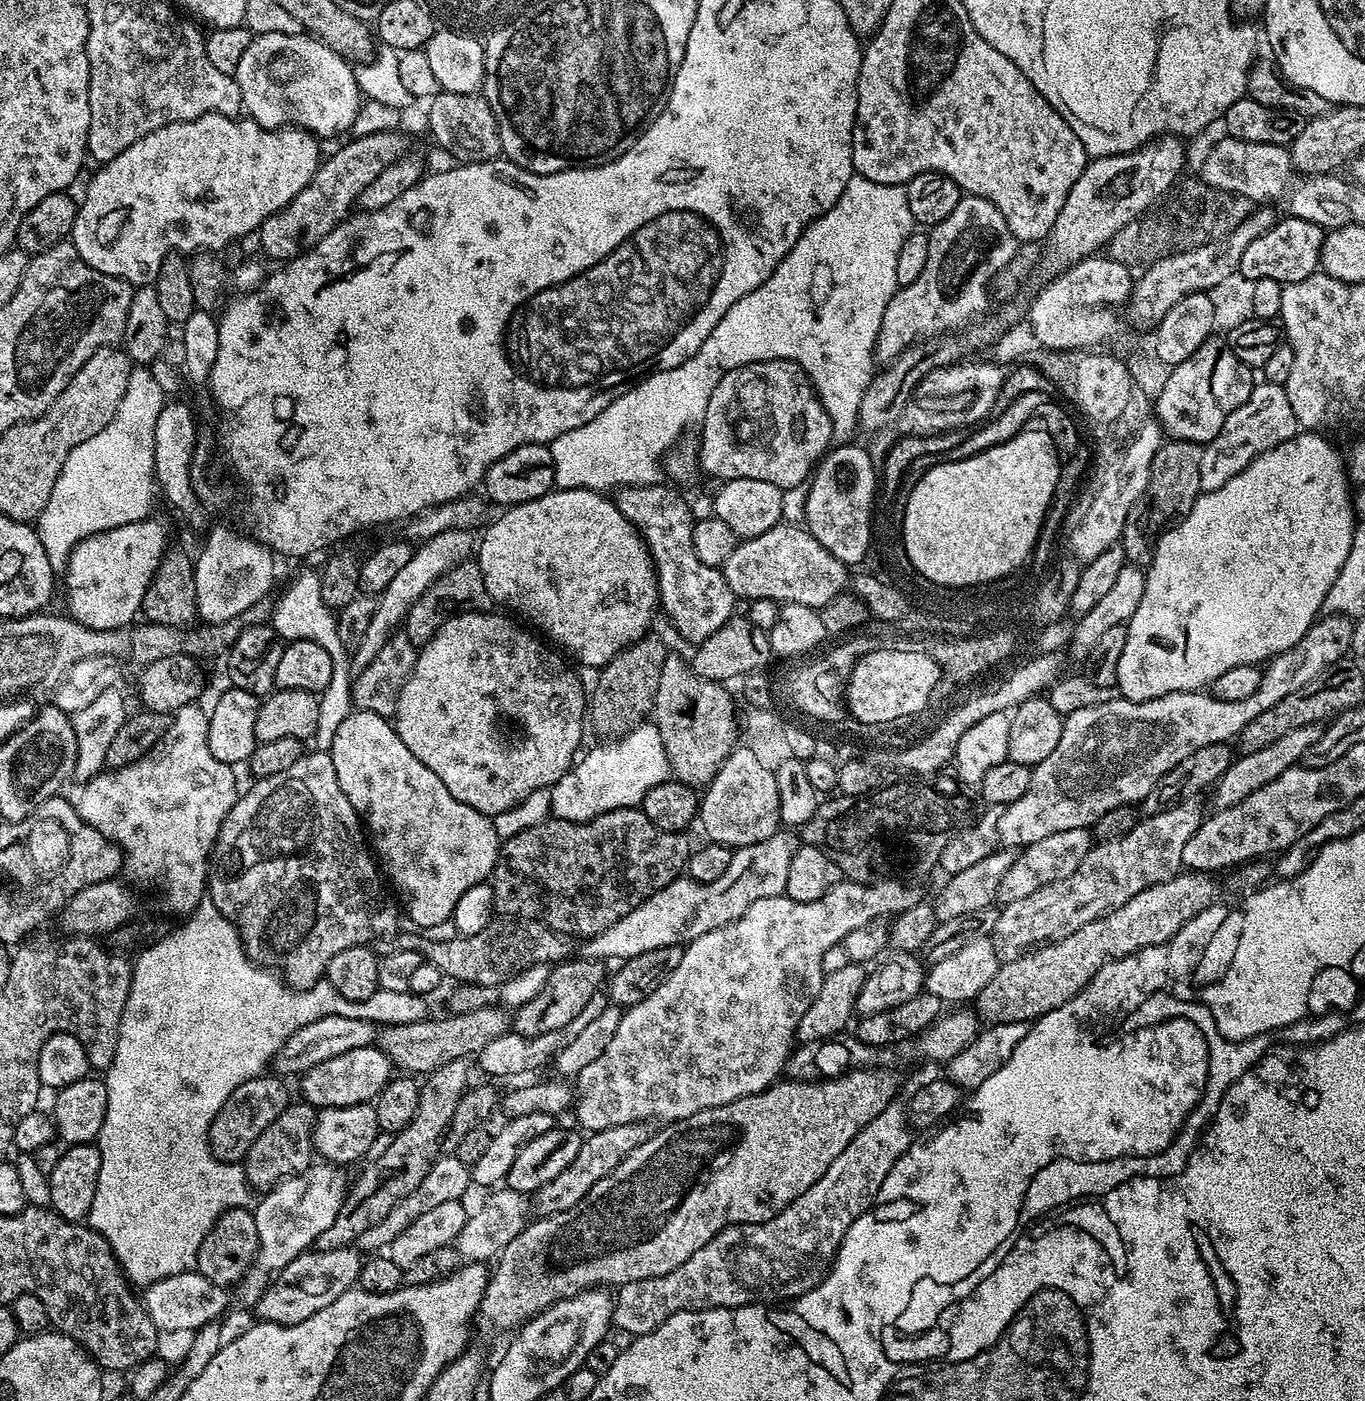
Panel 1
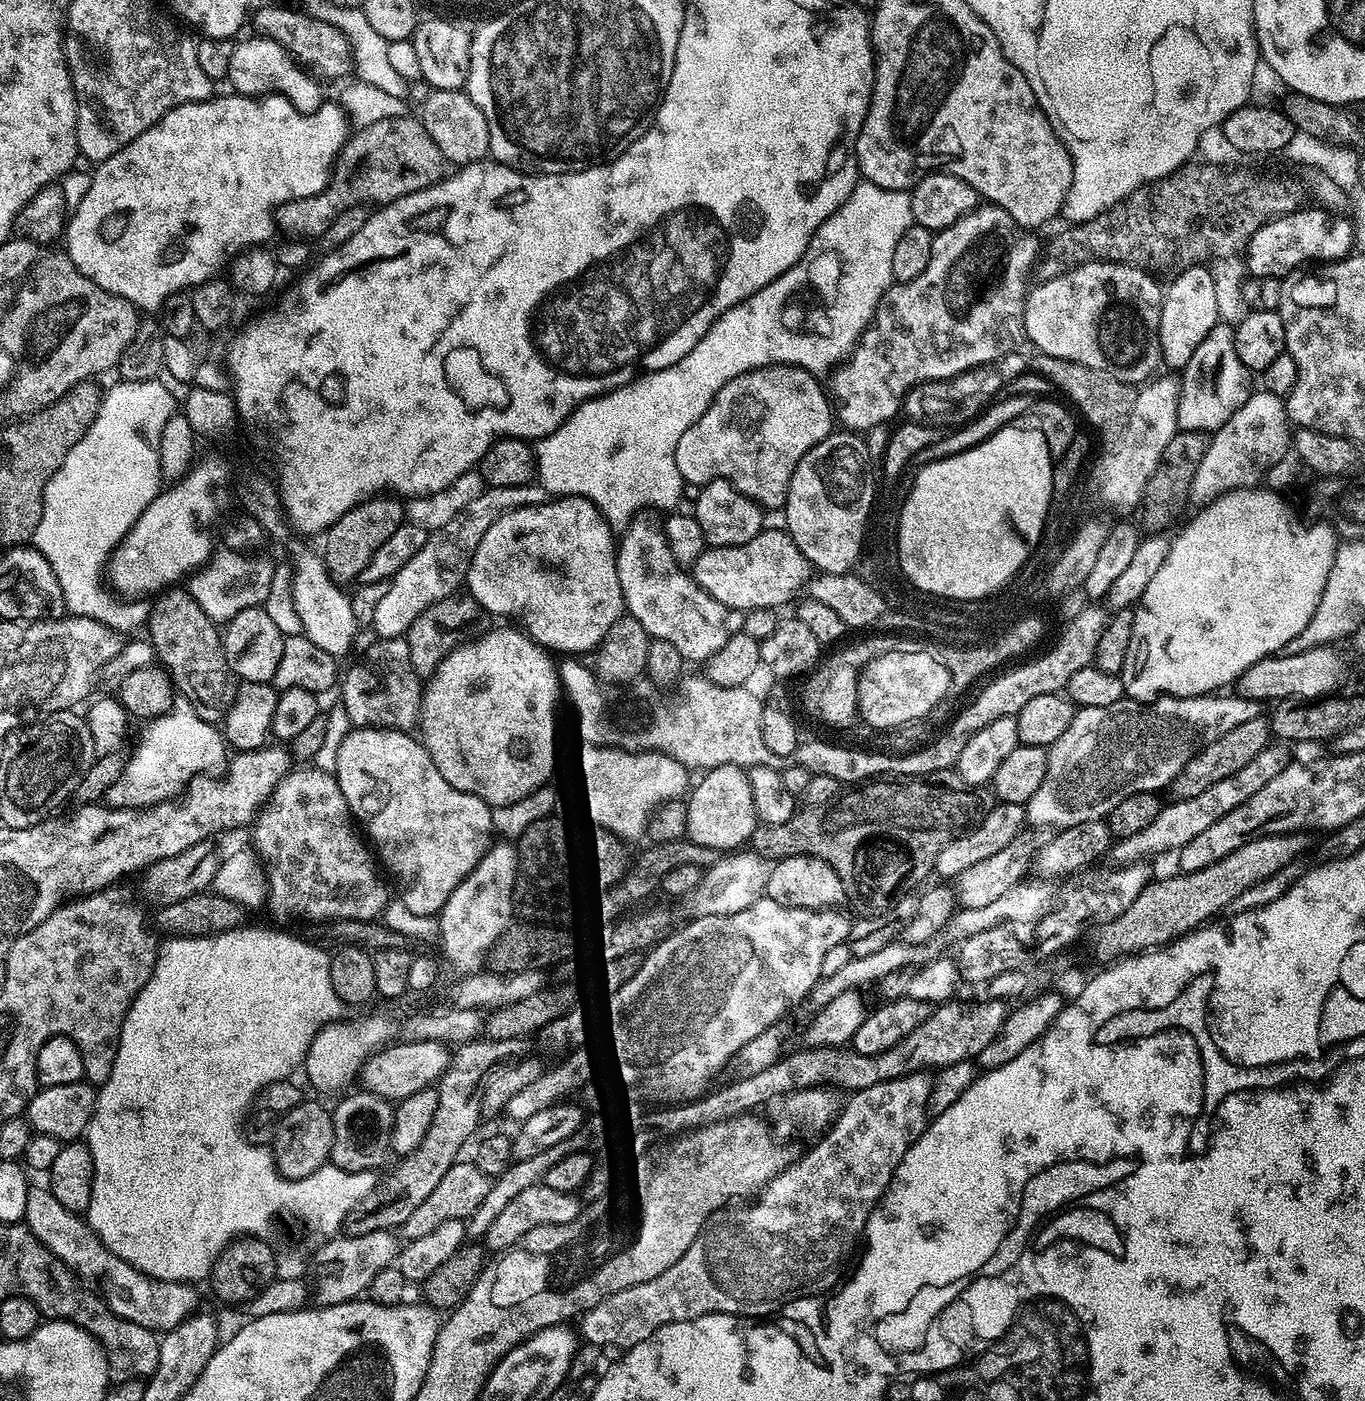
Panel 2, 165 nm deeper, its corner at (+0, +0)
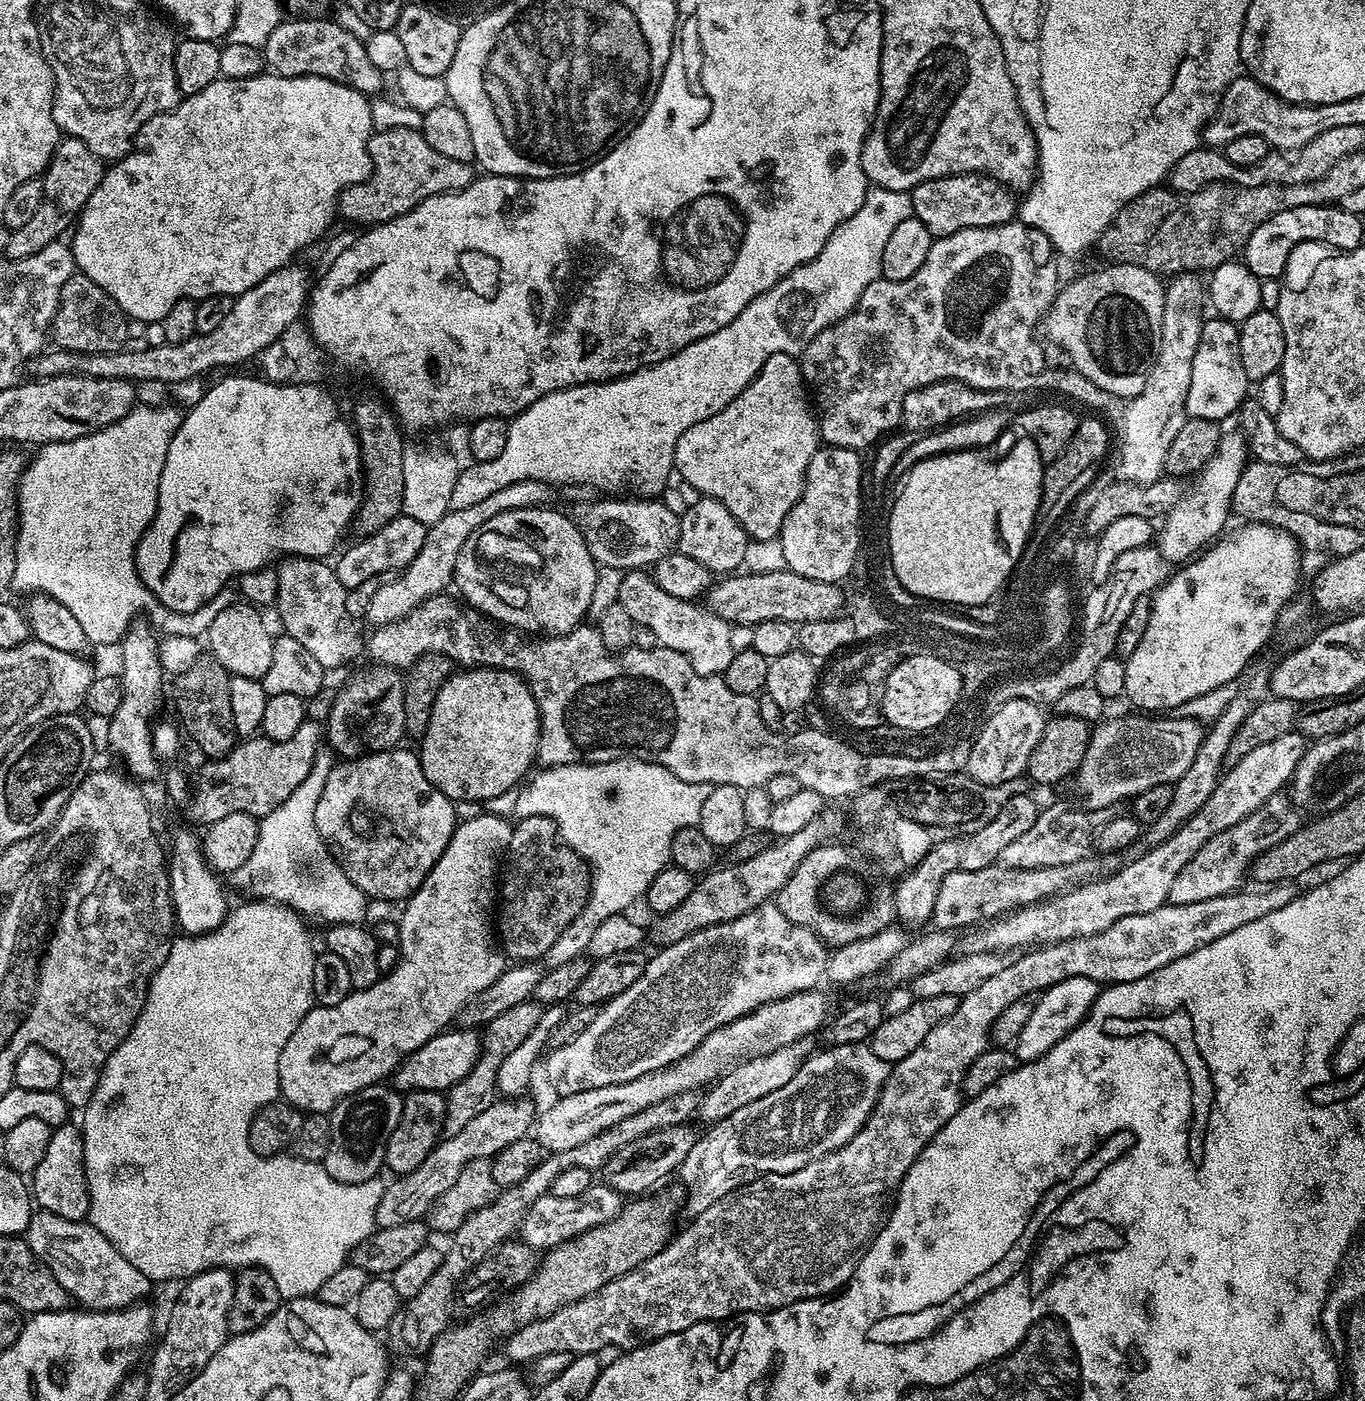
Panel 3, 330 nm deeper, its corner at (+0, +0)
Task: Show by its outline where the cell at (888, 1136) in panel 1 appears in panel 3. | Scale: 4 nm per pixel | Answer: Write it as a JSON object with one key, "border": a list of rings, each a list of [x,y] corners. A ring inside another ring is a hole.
{"border":[[[1311,868],[1302,870],[1294,882],[1260,886],[1255,889],[1257,892],[1237,890],[1218,898],[1205,898],[1203,902],[1167,903],[1158,910],[1150,910],[1150,914],[1130,914],[1126,918],[1118,918],[1114,926],[1098,934],[1048,942],[1017,955],[1020,956],[1017,960],[1009,959],[1008,964],[998,970],[998,974],[986,978],[986,982],[959,997],[957,1008],[946,1018],[946,1022],[938,1022],[938,1026],[934,1026],[934,1030],[922,1038],[917,1048],[910,1050],[906,1058],[891,1065],[891,1072],[881,1086],[880,1095],[868,1120],[842,1147],[825,1153],[792,1173],[757,1175],[755,1179],[718,1198],[706,1210],[691,1217],[692,1225],[681,1232],[679,1229],[661,1252],[634,1270],[622,1274],[586,1298],[570,1302],[546,1317],[522,1325],[507,1337],[509,1358],[531,1362],[542,1354],[554,1354],[557,1350],[566,1350],[573,1356],[586,1356],[600,1354],[611,1348],[638,1348],[641,1344],[648,1344],[666,1334],[678,1334],[708,1320],[719,1322],[739,1317],[746,1312],[772,1312],[775,1308],[799,1300],[815,1300],[835,1293],[851,1280],[858,1262],[864,1257],[864,1251],[876,1237],[885,1219],[890,1197],[899,1189],[920,1151],[960,1109],[962,1078],[970,1062],[990,1047],[992,1025],[1006,1007],[1019,999],[1039,994],[1066,978],[1085,976],[1101,986],[1124,984],[1127,980],[1142,978],[1222,938],[1222,934],[1236,932],[1238,926],[1246,926],[1258,918],[1266,918],[1266,914],[1282,910],[1282,906],[1291,905],[1301,892],[1322,886],[1328,878],[1327,871]],[[608,1340],[616,1340],[616,1343],[611,1347]]]}

